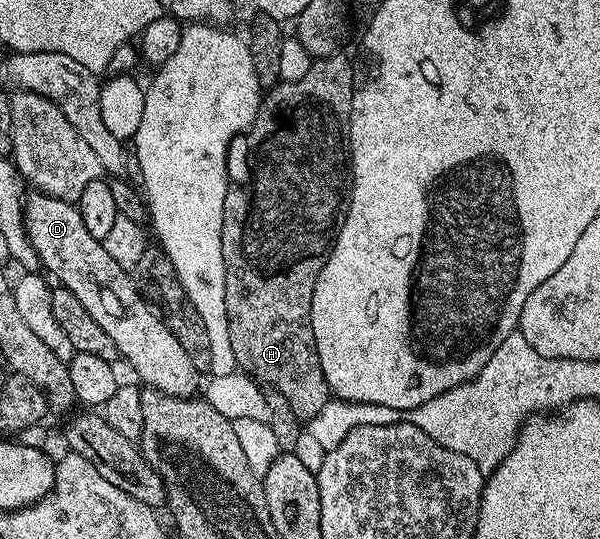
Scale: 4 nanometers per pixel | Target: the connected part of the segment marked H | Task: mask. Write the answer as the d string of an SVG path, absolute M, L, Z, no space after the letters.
M342 54L312 59L305 78L297 78L297 82L282 81L262 97L259 112L255 115L255 120L245 136L247 149L243 152L244 137L237 135L233 138L227 151L227 193L225 194L225 214L221 222L221 254L225 258L225 308L229 318L227 344L233 346L232 361L248 376L254 377L255 380L283 394L286 401L292 406L293 414L303 422L311 421L329 399L329 389L319 365L319 355L315 352L315 339L311 333L311 303L319 272L325 266L331 247L335 245L337 234L341 230L344 220L347 219L349 137L356 83L356 69L355 72L351 69L350 62Z

